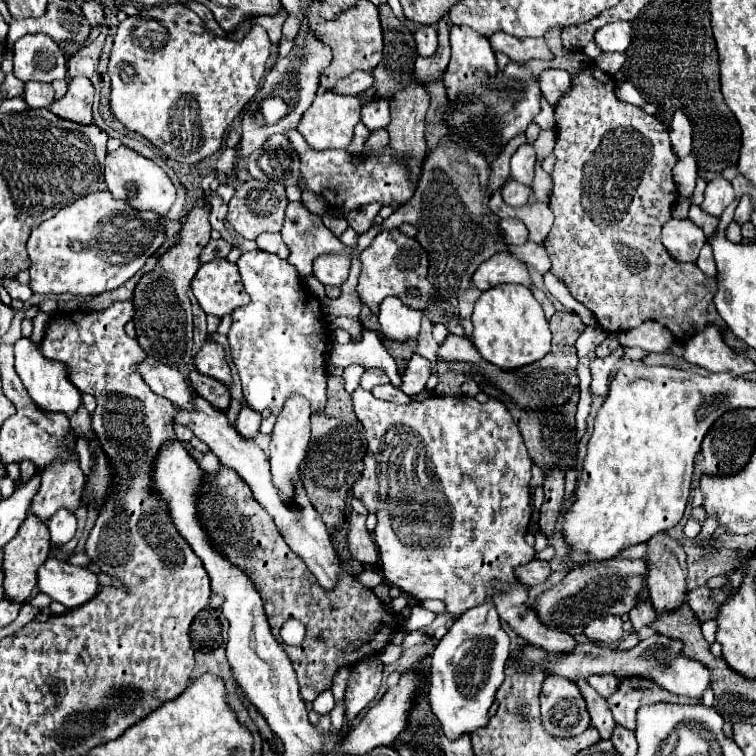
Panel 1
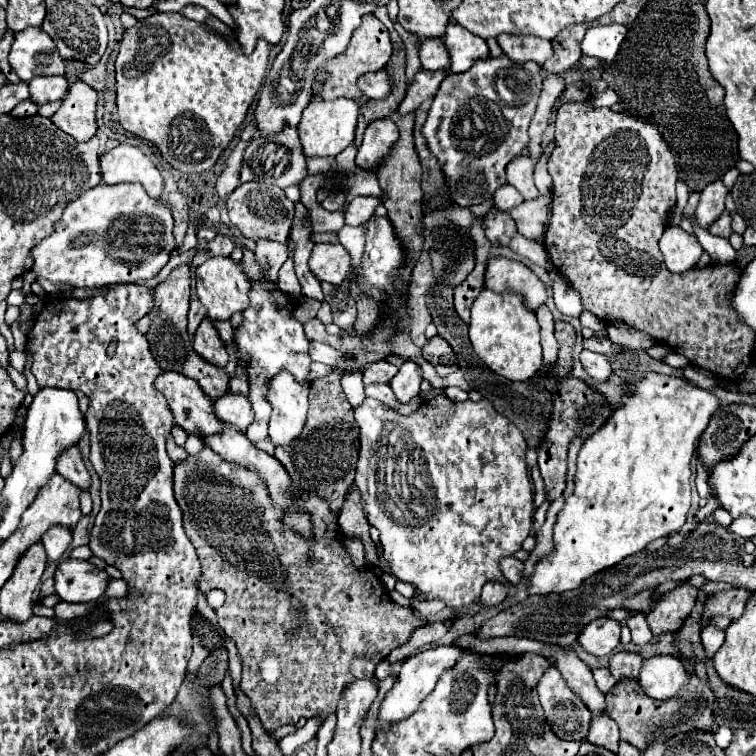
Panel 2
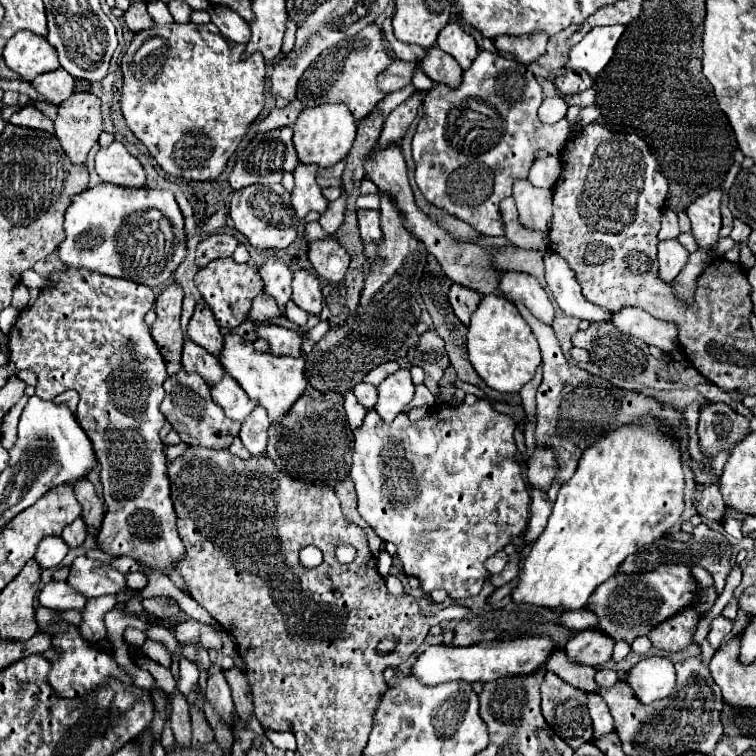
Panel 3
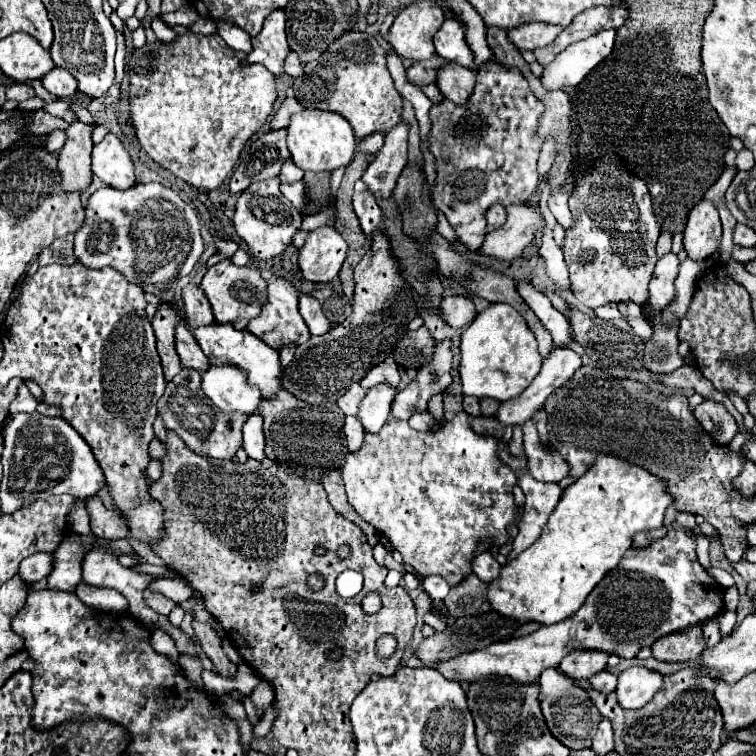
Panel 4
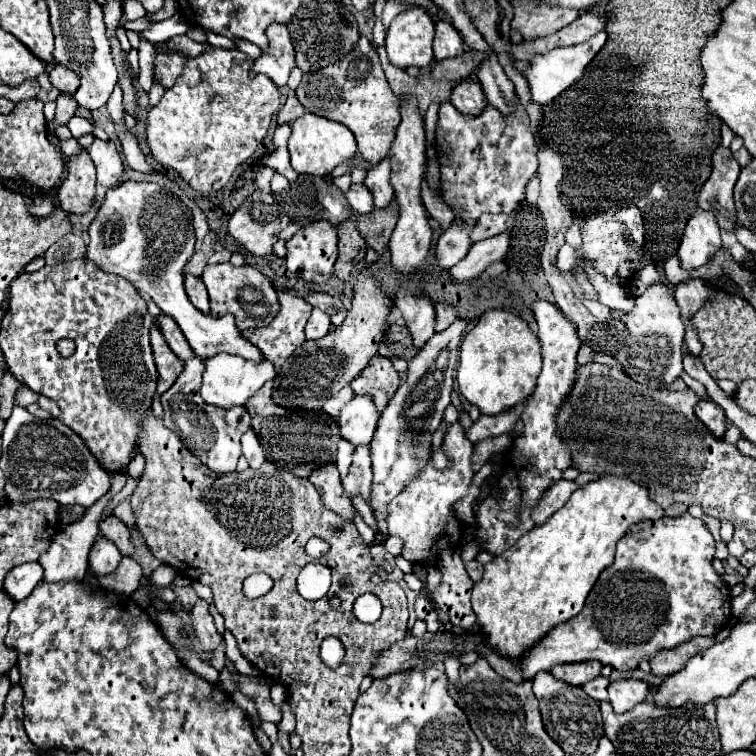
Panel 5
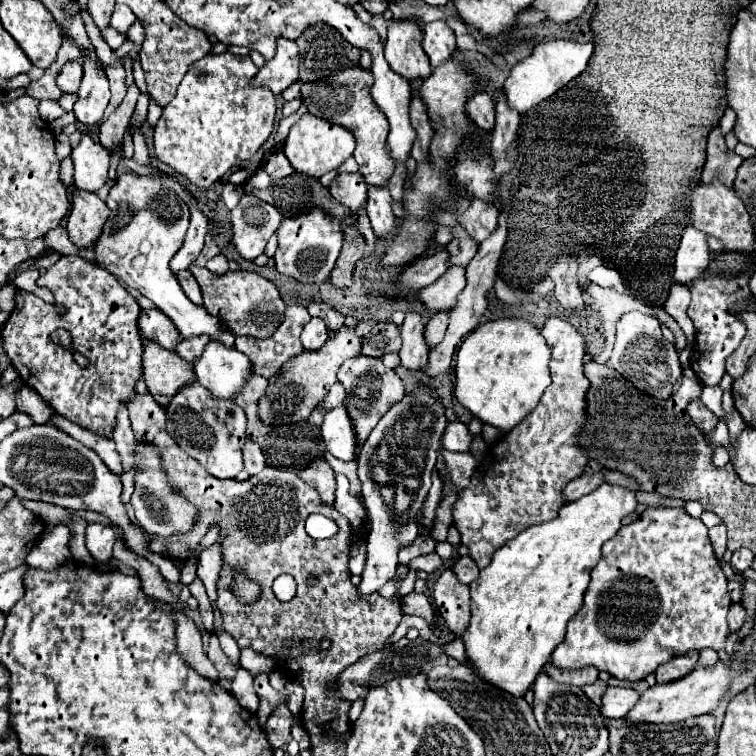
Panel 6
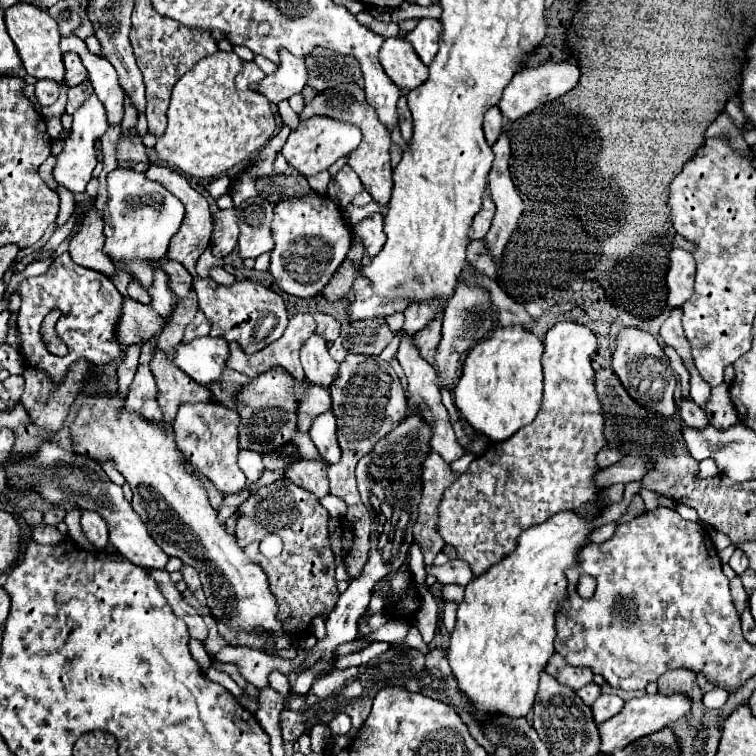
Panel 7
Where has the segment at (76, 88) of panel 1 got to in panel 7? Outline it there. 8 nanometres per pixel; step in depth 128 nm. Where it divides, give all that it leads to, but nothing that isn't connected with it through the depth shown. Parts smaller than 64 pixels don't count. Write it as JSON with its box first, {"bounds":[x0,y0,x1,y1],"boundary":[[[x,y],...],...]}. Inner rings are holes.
{"bounds":[68,208,116,278],"boundary":[[[92,208],[86,216],[80,218],[76,232],[70,238],[68,254],[72,260],[84,268],[102,272],[108,278],[116,276],[116,266],[108,254],[104,254],[104,220]]]}

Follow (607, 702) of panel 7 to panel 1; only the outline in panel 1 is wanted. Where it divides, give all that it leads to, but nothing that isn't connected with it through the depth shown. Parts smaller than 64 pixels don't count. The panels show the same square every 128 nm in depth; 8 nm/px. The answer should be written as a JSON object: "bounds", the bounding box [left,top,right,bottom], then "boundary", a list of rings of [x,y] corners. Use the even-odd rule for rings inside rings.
{"bounds":[648,656,710,698],"boundary":[[[684,656],[670,660],[662,670],[652,670],[648,678],[666,692],[682,694],[690,698],[700,698],[702,692],[710,686],[708,668]]]}

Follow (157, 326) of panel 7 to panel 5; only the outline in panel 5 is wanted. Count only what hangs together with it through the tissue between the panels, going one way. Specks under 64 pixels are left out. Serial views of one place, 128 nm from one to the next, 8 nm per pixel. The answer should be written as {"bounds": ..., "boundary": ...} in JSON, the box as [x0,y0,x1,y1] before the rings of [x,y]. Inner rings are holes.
{"bounds":[156,314,192,360],"boundary":[[[158,314],[156,316],[156,324],[166,340],[166,344],[170,346],[170,350],[180,358],[180,360],[188,360],[188,356],[192,356],[192,348],[188,348],[188,342],[184,340],[184,334],[180,332],[180,328],[174,324],[174,320],[170,316]]]}

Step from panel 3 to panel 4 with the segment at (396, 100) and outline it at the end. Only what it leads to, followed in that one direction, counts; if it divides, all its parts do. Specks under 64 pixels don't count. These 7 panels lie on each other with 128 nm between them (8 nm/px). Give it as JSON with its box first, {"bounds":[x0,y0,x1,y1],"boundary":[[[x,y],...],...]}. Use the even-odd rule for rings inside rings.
{"bounds":[357,132,384,157],"boundary":[[[376,132],[370,135],[370,137],[366,137],[364,140],[362,140],[357,147],[357,150],[376,157],[383,143],[384,135]]]}

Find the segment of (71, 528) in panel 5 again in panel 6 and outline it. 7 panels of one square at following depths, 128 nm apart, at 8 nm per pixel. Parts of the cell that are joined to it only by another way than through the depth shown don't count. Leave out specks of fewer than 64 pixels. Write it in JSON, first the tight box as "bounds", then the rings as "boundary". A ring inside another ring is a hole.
{"bounds":[24,404,136,570],"boundary":[[[122,404],[118,414],[116,414],[116,426],[114,426],[114,442],[116,442],[116,448],[122,456],[122,464],[124,464],[124,470],[128,472],[130,470],[130,464],[132,464],[132,448],[136,444],[136,438],[132,434],[132,428],[130,428],[130,420],[128,420],[128,410],[126,406]],[[56,526],[52,532],[40,536],[40,540],[36,542],[36,546],[26,556],[24,562],[32,568],[44,568],[44,570],[60,568],[62,562],[72,558],[70,550],[68,550],[68,540],[70,540],[68,528]]]}

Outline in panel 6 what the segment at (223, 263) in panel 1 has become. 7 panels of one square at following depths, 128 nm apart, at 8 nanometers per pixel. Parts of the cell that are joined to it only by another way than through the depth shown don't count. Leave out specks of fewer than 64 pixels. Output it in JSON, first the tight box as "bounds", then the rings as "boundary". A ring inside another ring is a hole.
{"bounds":[188,264,286,340],"boundary":[[[190,264],[188,270],[200,284],[206,312],[210,316],[220,318],[222,324],[226,328],[230,328],[236,336],[250,336],[250,338],[262,340],[262,338],[272,336],[272,332],[276,332],[276,328],[284,322],[286,304],[282,302],[280,292],[276,290],[276,286],[270,280],[266,280],[254,272],[244,272],[244,270],[228,272],[224,276],[214,276],[212,272],[208,272],[206,268],[200,268],[196,264]]]}

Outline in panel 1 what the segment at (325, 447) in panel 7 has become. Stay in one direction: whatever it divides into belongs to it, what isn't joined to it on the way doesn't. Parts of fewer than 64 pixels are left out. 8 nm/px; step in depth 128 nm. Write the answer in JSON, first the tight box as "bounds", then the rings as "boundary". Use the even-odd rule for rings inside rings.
{"bounds":[400,356,430,396],"boundary":[[[412,356],[408,360],[408,368],[404,370],[402,374],[402,386],[400,390],[408,396],[416,396],[424,390],[426,382],[428,382],[428,376],[430,376],[430,362],[422,356]]]}

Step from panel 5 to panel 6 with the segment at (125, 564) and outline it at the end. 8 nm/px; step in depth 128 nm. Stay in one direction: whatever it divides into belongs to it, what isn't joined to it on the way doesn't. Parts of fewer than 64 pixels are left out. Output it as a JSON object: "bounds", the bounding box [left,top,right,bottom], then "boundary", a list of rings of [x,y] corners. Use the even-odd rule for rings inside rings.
{"bounds":[172,610,218,680],"boundary":[[[172,610],[176,614],[176,642],[178,642],[178,652],[180,656],[204,678],[208,680],[218,680],[218,672],[214,664],[208,660],[202,648],[202,634],[198,632],[196,624],[192,618],[186,618],[184,614]]]}

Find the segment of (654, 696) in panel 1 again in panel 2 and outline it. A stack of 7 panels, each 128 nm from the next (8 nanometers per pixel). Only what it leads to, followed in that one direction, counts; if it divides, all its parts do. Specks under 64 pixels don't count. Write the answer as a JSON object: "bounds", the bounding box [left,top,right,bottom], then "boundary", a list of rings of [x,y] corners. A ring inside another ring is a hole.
{"bounds":[606,660,714,752],"boundary":[[[684,660],[686,672],[692,676],[692,680],[680,690],[678,696],[668,700],[652,700],[644,696],[644,690],[636,680],[620,680],[614,684],[614,688],[606,694],[606,712],[608,716],[618,724],[620,736],[624,742],[636,746],[640,752],[644,752],[656,736],[678,736],[688,732],[714,732],[714,720],[712,720],[712,708],[714,708],[714,692],[708,682],[700,680],[694,674],[694,660]]]}

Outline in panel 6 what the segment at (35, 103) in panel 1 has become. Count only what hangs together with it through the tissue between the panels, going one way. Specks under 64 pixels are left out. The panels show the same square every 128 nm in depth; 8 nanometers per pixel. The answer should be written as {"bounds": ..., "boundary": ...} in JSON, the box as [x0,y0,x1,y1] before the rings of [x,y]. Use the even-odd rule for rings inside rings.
{"bounds":[56,58,82,92],"boundary":[[[76,58],[76,60],[70,60],[64,64],[56,82],[62,92],[78,92],[80,80],[82,80],[82,60]]]}

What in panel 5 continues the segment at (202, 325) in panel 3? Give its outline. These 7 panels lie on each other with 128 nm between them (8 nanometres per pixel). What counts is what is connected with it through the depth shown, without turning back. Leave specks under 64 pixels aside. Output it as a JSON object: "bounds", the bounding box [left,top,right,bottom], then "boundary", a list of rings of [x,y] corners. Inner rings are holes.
{"bounds":[184,274,210,314],"boundary":[[[186,274],[184,276],[184,288],[186,288],[186,294],[190,298],[190,302],[200,308],[204,314],[210,312],[208,308],[208,294],[206,294],[206,288],[204,288],[204,282],[192,274]]]}

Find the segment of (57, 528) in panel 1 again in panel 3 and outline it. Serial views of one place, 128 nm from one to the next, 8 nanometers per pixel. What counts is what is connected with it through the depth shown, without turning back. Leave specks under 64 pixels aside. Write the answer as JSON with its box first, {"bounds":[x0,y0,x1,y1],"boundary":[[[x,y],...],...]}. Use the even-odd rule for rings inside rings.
{"bounds":[34,536,68,570],"boundary":[[[48,536],[40,542],[40,546],[34,554],[34,560],[38,562],[40,570],[46,570],[46,568],[60,566],[60,562],[64,560],[66,554],[68,554],[66,542],[60,536]]]}

